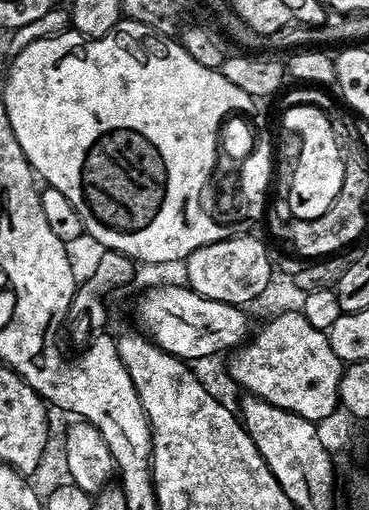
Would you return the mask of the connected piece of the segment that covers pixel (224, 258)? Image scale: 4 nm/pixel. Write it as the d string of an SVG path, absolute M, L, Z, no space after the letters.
M242 234L239 238L223 236L219 242L204 244L204 248L196 248L184 259L186 266L185 285L196 291L200 296L208 300L220 300L224 304L245 307L246 302L254 302L270 286L270 266L272 270L272 260L270 264L270 254L266 251L266 246L258 238L253 238L250 234Z

